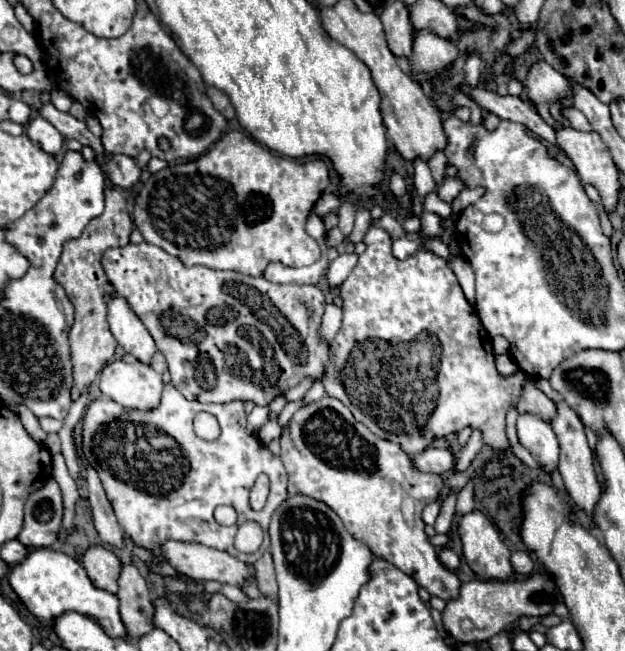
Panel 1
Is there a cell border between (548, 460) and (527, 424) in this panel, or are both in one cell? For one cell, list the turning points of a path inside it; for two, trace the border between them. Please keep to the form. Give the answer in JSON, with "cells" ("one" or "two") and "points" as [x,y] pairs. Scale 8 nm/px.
{"cells":"one","points":[[548,445]]}

